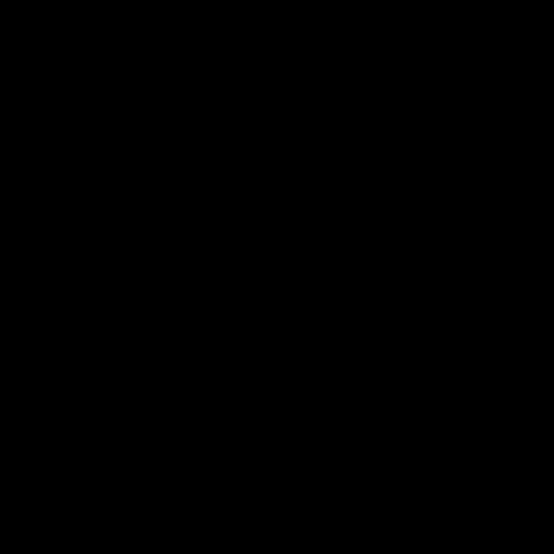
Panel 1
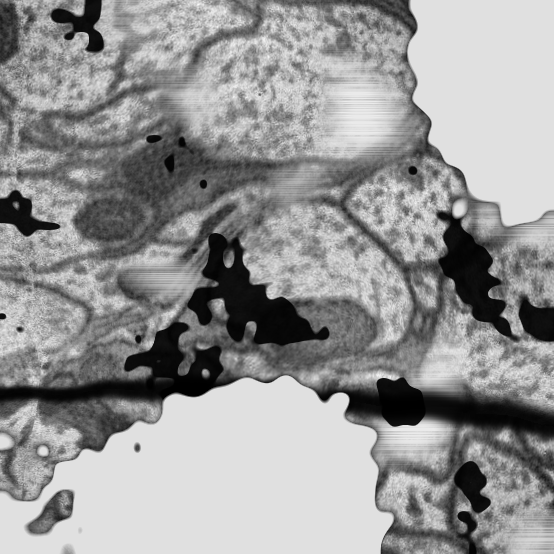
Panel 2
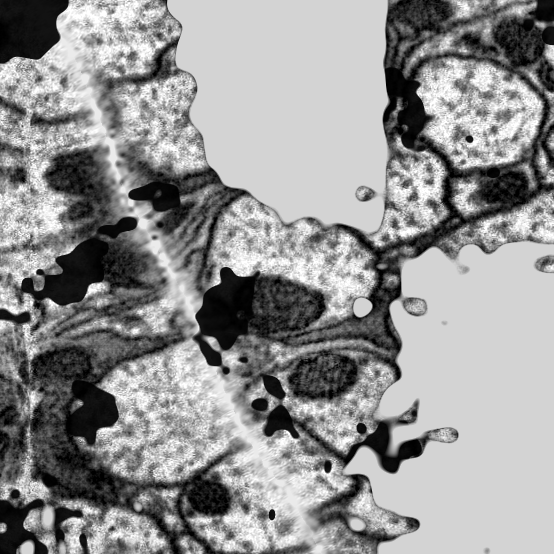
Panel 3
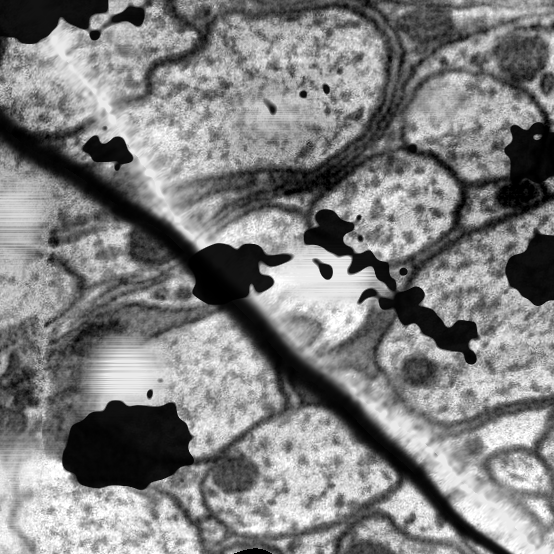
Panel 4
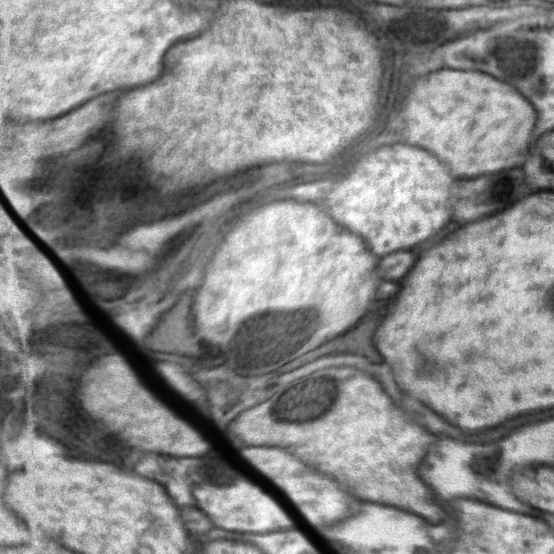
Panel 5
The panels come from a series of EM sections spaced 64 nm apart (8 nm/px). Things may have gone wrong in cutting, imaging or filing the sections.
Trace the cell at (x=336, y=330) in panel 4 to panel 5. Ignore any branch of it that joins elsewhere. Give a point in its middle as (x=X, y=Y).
(x=273, y=283)

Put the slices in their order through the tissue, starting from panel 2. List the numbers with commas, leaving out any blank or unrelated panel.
2, 4, 5, 3

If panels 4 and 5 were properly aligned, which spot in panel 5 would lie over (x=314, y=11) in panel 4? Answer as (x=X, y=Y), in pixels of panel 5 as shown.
(x=317, y=7)

